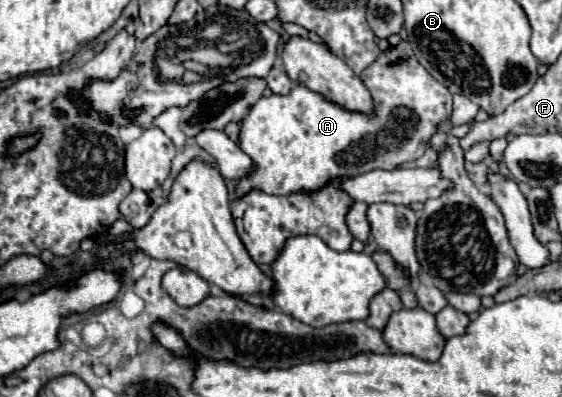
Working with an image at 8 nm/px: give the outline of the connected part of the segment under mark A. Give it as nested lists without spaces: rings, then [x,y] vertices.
[[[400,41],[396,47],[384,51],[372,65],[368,65],[360,73],[360,79],[372,95],[374,101],[372,115],[348,111],[342,105],[324,99],[320,93],[310,91],[304,85],[294,85],[288,95],[262,97],[242,121],[240,147],[254,159],[256,167],[248,177],[240,179],[236,187],[236,197],[244,195],[254,187],[270,195],[316,191],[322,189],[334,177],[354,177],[374,169],[396,169],[408,161],[416,161],[418,157],[422,157],[426,151],[426,143],[436,133],[438,125],[450,117],[452,111],[450,91],[418,63],[408,41]]]

